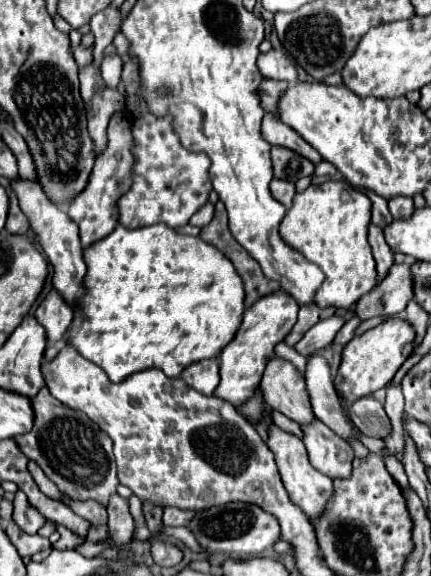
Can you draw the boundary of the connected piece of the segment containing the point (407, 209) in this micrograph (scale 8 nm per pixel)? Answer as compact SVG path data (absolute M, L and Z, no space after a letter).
M394 197L388 201L388 207L394 219L406 219L414 213L414 203L410 197Z

